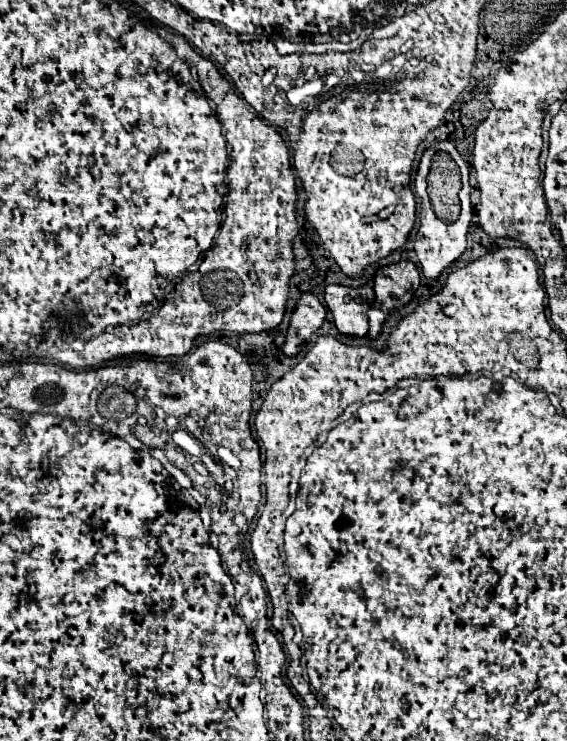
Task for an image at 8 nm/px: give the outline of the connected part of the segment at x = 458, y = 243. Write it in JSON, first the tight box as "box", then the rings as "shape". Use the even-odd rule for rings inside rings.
{"box":[414,139,473,279],"shape":[[[447,139],[444,144],[445,149],[440,151],[440,153],[436,153],[436,155],[434,155],[433,149],[428,149],[424,152],[419,162],[414,181],[415,193],[421,201],[420,227],[418,227],[418,233],[416,233],[414,251],[416,251],[416,257],[418,257],[420,269],[422,269],[422,273],[424,273],[428,279],[438,279],[438,275],[440,275],[446,267],[450,267],[450,265],[452,265],[452,263],[454,263],[454,261],[456,261],[456,259],[466,251],[466,231],[468,231],[468,225],[471,224],[473,216],[473,209],[470,200],[472,186],[469,184],[469,166],[457,151],[455,142]],[[431,162],[452,163],[452,167],[459,167],[460,169],[463,187],[459,193],[461,213],[460,217],[458,217],[458,221],[444,221],[444,219],[440,219],[440,217],[436,217],[436,213],[432,211],[432,205],[427,192],[427,175],[430,170]]]}

